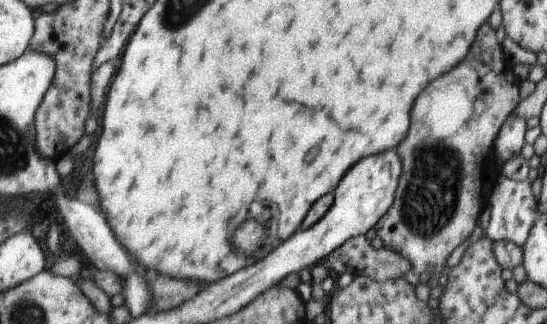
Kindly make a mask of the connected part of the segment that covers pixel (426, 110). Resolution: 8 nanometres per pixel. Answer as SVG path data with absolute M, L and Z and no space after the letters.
M486 21L478 29L477 35L466 57L464 57L451 71L448 71L446 74L442 75L442 77L438 77L436 81L432 81L432 83L422 91L422 95L418 95L418 99L414 101L414 107L412 107L410 131L408 131L406 139L398 145L397 155L401 160L402 170L394 204L380 221L378 221L375 229L377 231L377 236L380 237L384 243L383 247L396 251L404 258L407 258L413 267L412 272L417 276L420 276L425 271L433 271L434 276L438 277L447 271L446 263L448 257L450 257L451 253L459 247L463 241L466 241L466 239L470 237L475 225L479 221L479 216L489 205L490 195L498 181L498 171L496 169L493 145L499 135L502 125L507 121L507 118L512 115L516 105L518 105L521 99L519 85L522 80L514 74L514 63L510 57L505 55L503 45L498 43L496 32L496 30L492 29L490 23Z

